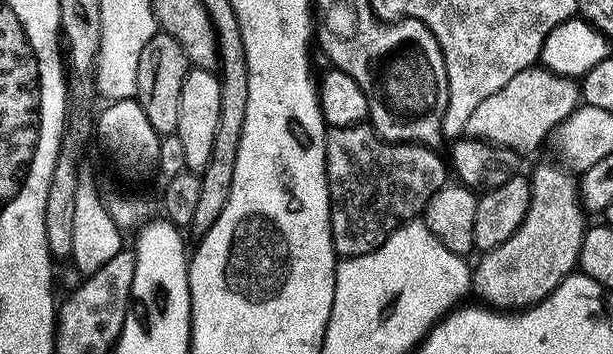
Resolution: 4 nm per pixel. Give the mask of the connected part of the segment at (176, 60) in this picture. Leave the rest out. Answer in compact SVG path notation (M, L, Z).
M156 33L153 39L149 39L149 47L141 51L141 63L137 67L137 100L160 138L179 131L181 91L185 91L185 79L192 68L191 60L185 55L185 47L181 47L181 43L168 33Z

